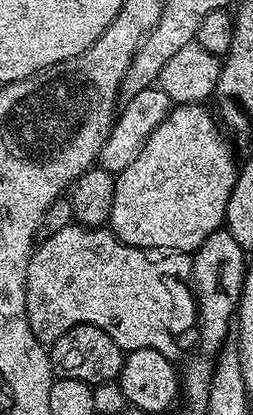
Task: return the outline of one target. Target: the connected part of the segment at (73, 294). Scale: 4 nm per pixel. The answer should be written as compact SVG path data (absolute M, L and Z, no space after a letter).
M71 225L54 233L49 239L41 242L32 252L32 260L28 266L28 284L26 285L26 313L30 317L30 329L34 337L38 337L41 343L51 345L55 343L62 333L74 329L77 325L92 323L98 329L104 330L110 335L124 353L134 349L158 349L158 353L166 356L173 354L176 347L176 322L180 319L180 327L188 331L197 326L198 312L196 310L196 296L190 286L192 281L192 255L183 251L173 251L171 253L153 253L151 250L142 247L131 247L128 243L123 243L117 235L112 234L108 229L97 229L85 227L83 225Z

